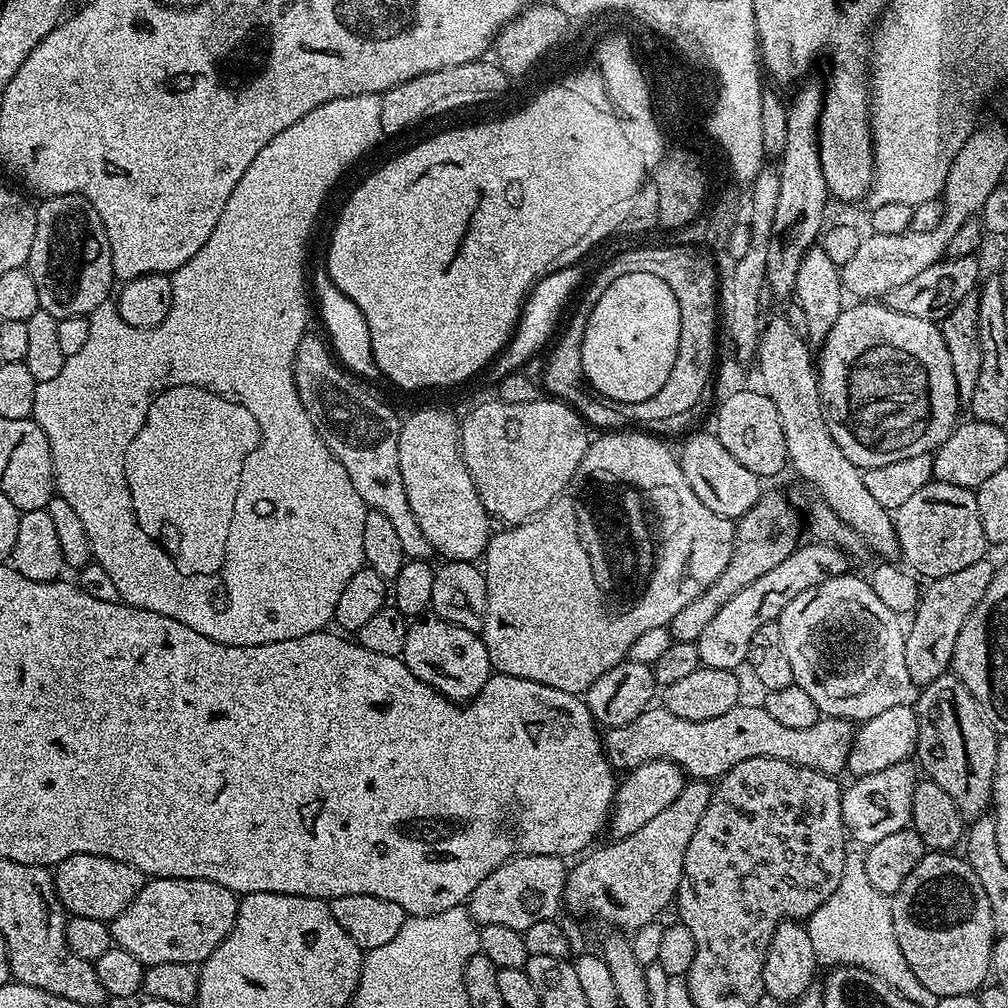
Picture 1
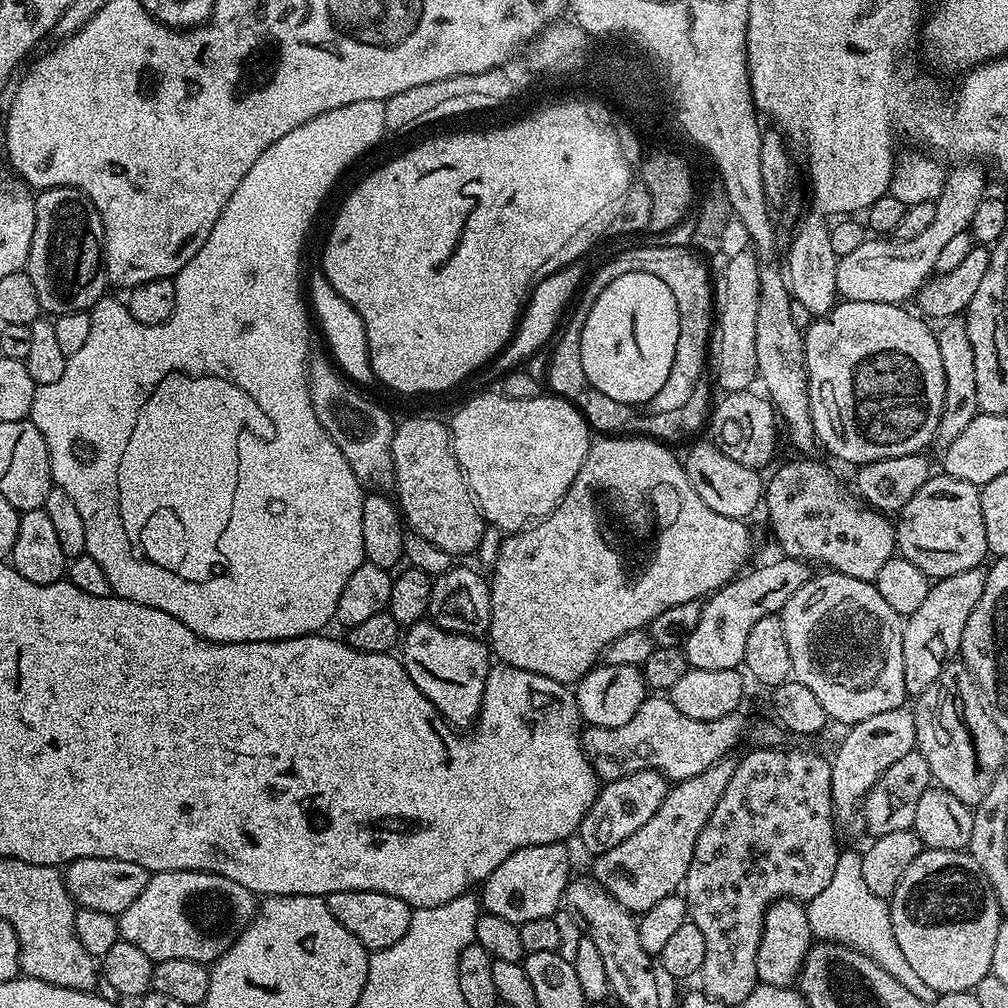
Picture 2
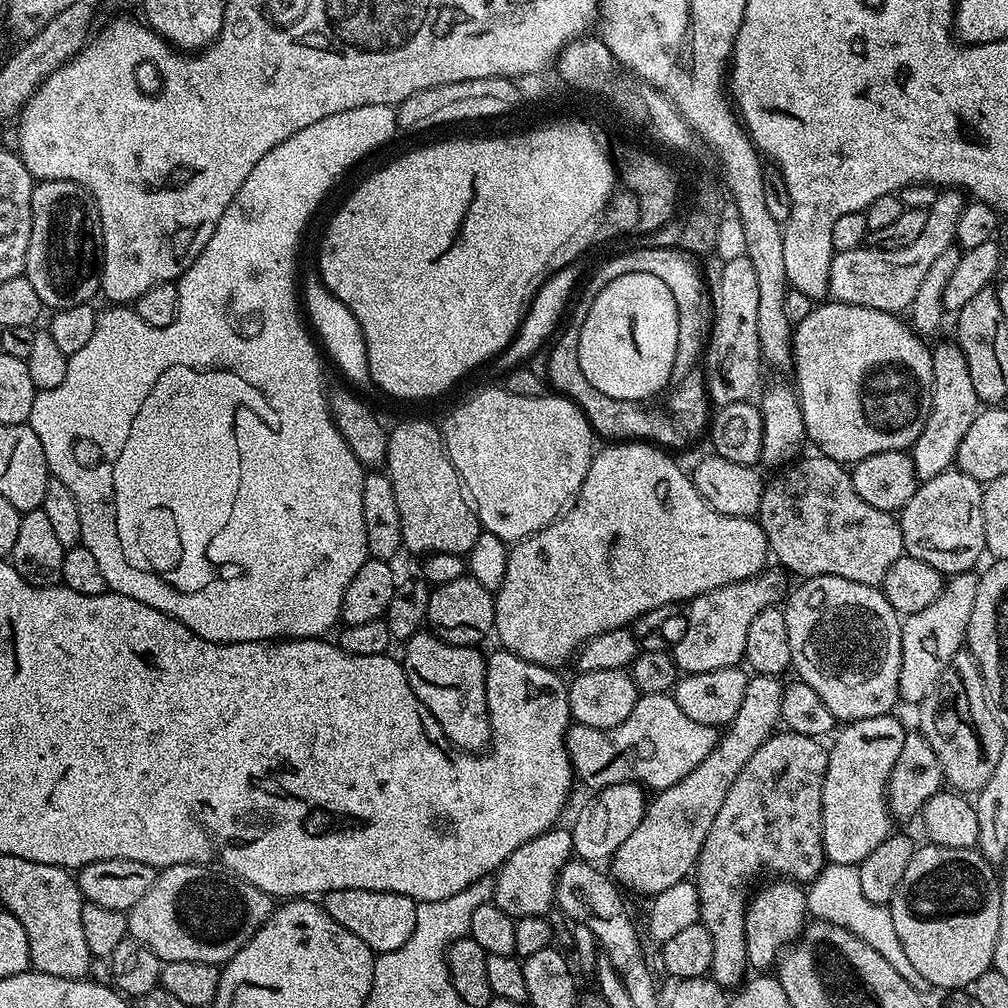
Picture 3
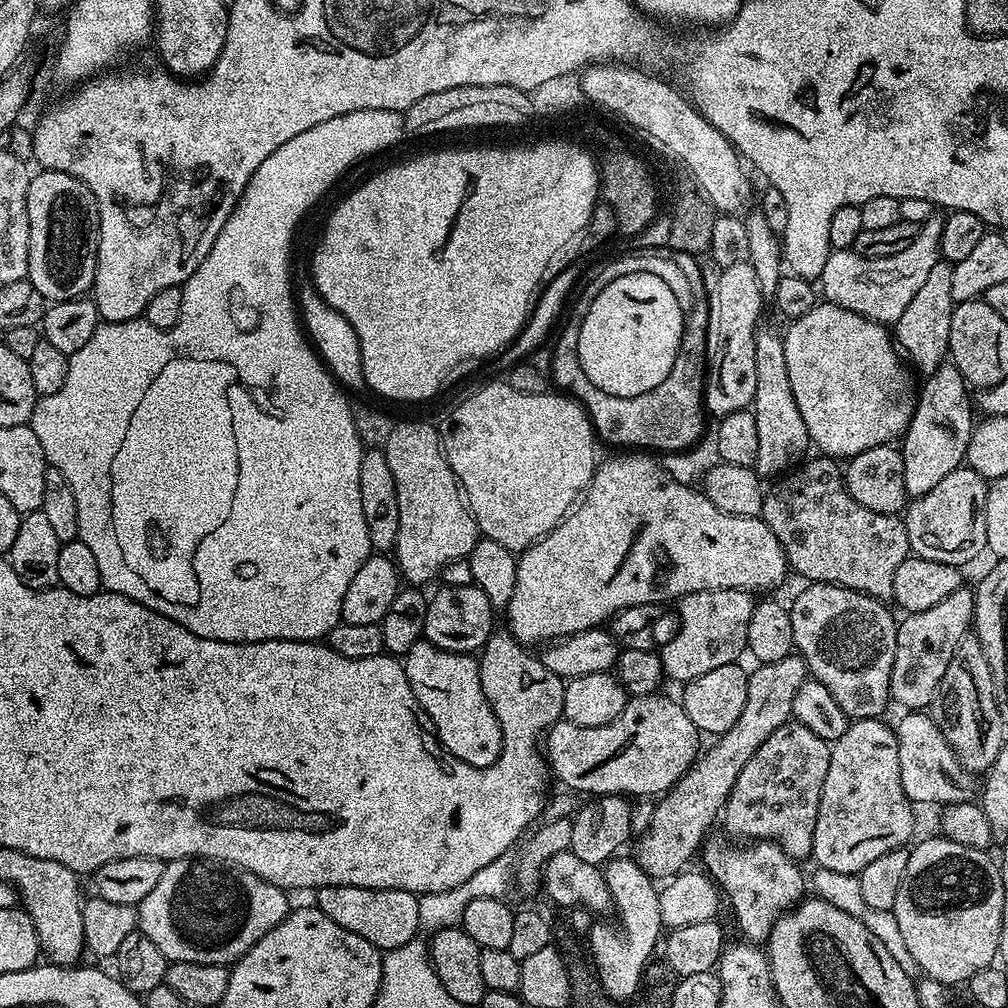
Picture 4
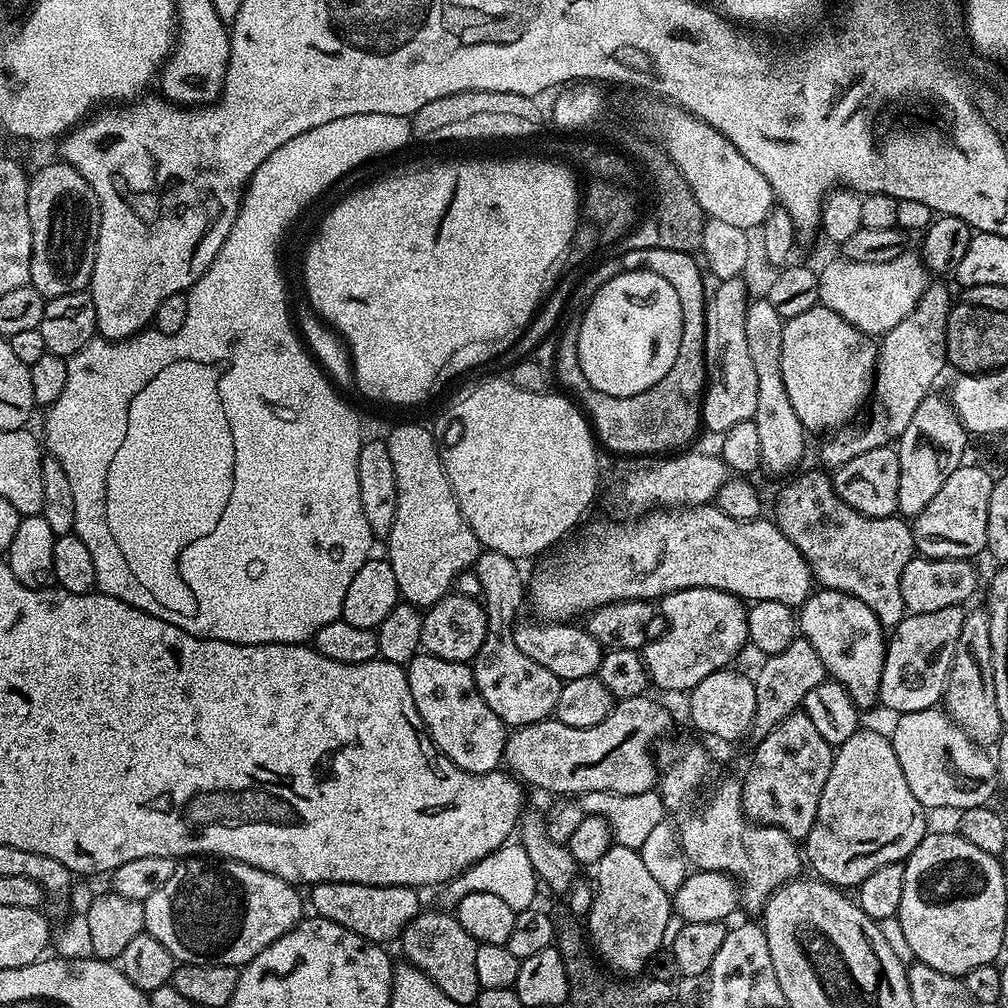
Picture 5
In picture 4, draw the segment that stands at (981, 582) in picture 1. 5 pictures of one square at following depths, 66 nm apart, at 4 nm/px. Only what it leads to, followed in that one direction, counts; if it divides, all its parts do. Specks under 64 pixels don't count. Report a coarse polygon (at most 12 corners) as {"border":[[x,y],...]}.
{"border":[[962,586],[899,621],[890,697],[924,710],[976,614]]}

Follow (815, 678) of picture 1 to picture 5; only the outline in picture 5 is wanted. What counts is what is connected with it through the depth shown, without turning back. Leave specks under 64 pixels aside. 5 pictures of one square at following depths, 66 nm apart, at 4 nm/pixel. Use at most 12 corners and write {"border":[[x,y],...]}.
{"border":[[829,588],[799,605],[798,632],[857,709],[877,707],[886,629]]}

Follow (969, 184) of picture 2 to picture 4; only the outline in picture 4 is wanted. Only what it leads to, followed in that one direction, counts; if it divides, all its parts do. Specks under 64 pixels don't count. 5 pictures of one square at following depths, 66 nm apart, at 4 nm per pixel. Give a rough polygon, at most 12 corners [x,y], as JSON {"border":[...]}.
{"border":[[943,219],[906,250],[829,251],[829,304],[895,325],[941,259]]}

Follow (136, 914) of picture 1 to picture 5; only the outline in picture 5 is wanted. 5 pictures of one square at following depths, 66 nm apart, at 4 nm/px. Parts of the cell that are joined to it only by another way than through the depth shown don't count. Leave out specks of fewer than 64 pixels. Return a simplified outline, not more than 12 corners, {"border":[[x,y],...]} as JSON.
{"border":[[188,858],[142,902],[180,964],[240,968],[300,923],[297,885]]}

